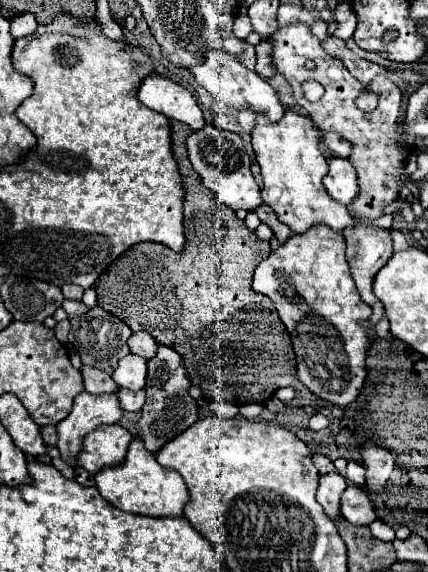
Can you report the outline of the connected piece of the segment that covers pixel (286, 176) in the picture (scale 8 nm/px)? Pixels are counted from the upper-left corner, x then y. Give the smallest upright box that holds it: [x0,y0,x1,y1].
[252,111,356,235]

